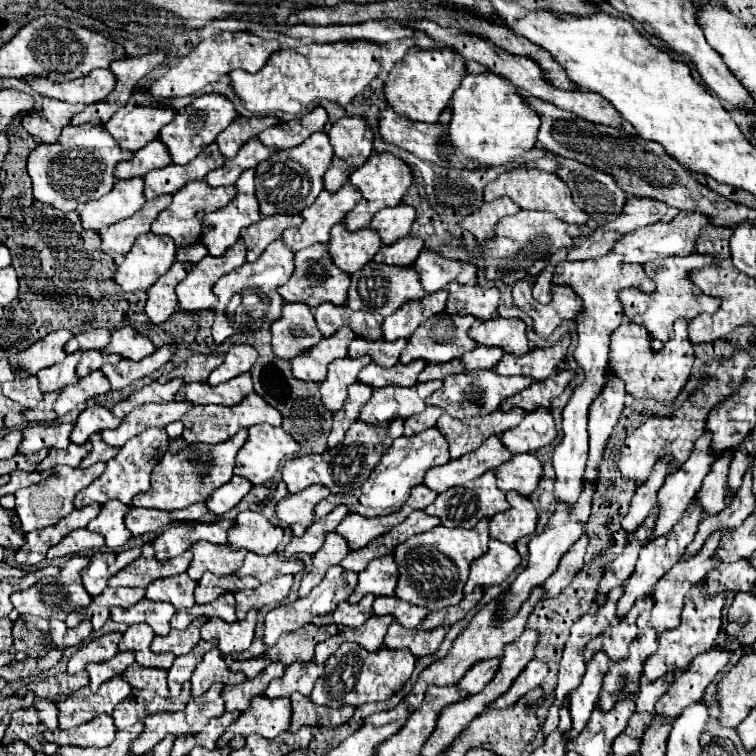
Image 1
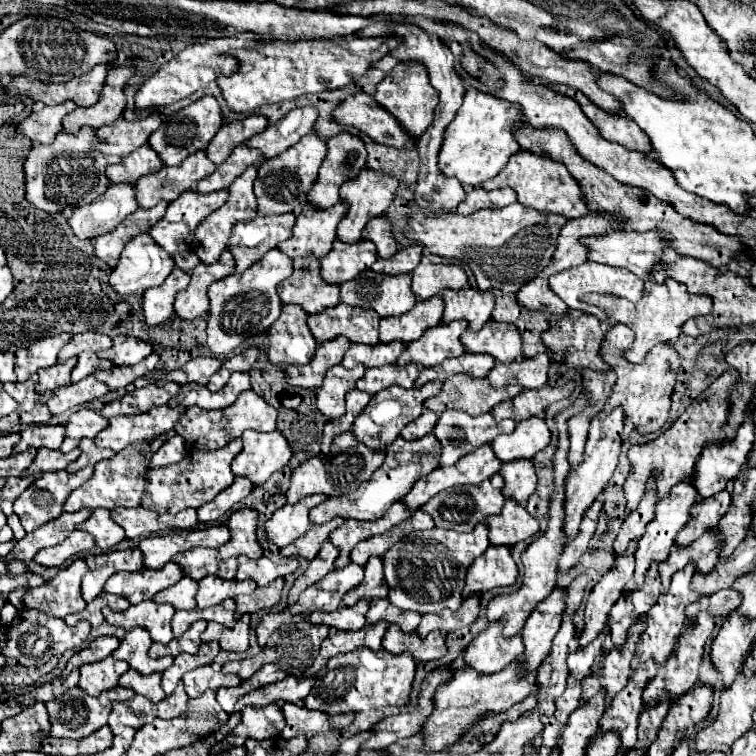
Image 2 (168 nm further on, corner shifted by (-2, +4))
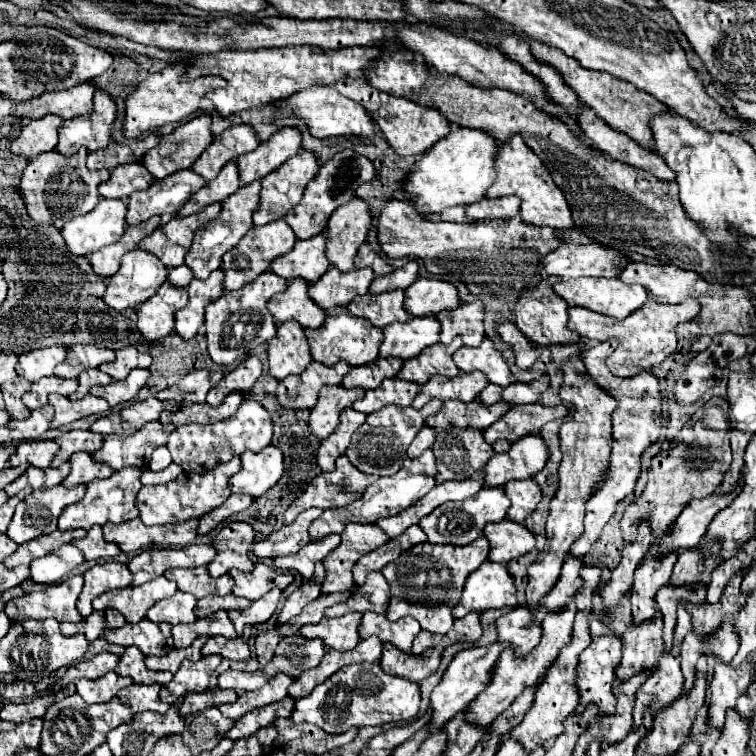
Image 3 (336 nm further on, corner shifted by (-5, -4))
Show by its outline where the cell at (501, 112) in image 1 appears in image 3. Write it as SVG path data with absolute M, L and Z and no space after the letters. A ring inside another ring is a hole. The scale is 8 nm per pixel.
M460 127L440 139L430 151L410 167L404 191L414 197L414 209L418 215L438 213L446 207L470 205L486 195L486 189L494 183L494 151L498 149L496 139L482 131Z

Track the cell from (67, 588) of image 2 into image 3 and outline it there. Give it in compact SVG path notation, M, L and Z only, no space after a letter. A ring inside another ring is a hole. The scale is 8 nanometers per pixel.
M72 575L66 581L52 585L44 591L34 591L12 599L6 603L4 613L10 621L24 621L24 619L46 619L52 617L56 621L72 621L78 623L82 617L76 609L76 599L82 591L82 575Z

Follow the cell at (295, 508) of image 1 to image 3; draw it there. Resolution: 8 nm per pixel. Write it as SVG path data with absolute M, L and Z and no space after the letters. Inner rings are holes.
M292 523L292 525L284 525L282 529L270 533L264 541L254 543L254 555L260 559L266 559L266 557L274 559L280 555L296 553L308 543L310 543L308 529L298 523Z

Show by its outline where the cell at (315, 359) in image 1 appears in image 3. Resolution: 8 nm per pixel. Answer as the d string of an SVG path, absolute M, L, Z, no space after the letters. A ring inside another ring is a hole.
M310 363L302 375L292 375L280 381L276 389L276 399L284 409L312 409L318 399L318 391L324 385L340 385L348 373L346 363L336 363L334 367L322 367L320 363Z

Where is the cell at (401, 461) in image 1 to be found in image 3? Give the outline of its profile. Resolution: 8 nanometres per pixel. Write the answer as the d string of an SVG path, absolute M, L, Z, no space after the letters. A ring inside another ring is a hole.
M426 449L420 457L406 459L406 463L402 465L402 469L396 475L380 477L374 485L370 485L366 489L366 493L362 495L362 499L358 499L358 503L350 503L350 507L342 507L342 509L334 509L334 511L324 511L316 521L312 521L310 539L318 541L318 539L324 539L326 535L342 533L344 525L348 525L348 523L376 523L380 517L398 515L400 511L408 509L410 505L420 501L436 485L434 477L436 477L436 459L434 459L434 453L430 449Z

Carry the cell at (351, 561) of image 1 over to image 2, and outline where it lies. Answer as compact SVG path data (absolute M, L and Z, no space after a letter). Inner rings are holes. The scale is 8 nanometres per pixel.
M375 535L375 537L359 543L351 553L351 563L357 563L363 567L367 563L367 559L373 555L379 555L379 557L383 555L383 535Z

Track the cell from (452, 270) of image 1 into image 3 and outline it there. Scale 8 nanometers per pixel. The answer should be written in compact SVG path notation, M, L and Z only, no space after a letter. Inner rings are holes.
M418 279L406 289L404 309L412 317L438 315L446 309L456 309L458 291L452 283L440 279Z

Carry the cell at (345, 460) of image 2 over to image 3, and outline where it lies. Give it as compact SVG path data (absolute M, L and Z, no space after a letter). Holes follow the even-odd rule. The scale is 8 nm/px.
M342 455L338 459L338 467L332 473L320 473L312 479L306 491L292 501L288 511L284 513L286 523L292 523L302 511L310 507L318 509L334 509L346 507L352 501L360 499L362 493L376 481L378 477L362 475L348 459Z

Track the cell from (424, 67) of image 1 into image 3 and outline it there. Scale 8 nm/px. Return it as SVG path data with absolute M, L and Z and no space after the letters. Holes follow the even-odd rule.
M388 97L388 101L382 103L382 107L378 109L376 123L384 133L388 145L402 157L420 155L428 151L438 139L450 133L450 123L446 123L446 119L438 115L438 111L426 111L426 107L418 107L416 103L410 103L408 99L398 99L398 97Z

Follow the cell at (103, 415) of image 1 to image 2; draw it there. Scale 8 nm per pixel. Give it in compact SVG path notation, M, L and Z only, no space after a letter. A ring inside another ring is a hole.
M81 409L81 411L71 415L71 419L67 423L65 441L63 441L63 445L59 449L63 453L69 453L69 451L73 451L79 445L79 441L83 437L93 439L107 425L109 425L109 421L101 413L95 413L93 409Z

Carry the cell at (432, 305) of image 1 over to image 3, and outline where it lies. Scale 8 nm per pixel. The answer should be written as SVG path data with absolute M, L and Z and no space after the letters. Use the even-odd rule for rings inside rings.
M410 317L406 323L394 323L384 329L384 341L380 345L380 357L400 357L412 359L420 355L426 347L438 343L440 327L436 317L414 319Z

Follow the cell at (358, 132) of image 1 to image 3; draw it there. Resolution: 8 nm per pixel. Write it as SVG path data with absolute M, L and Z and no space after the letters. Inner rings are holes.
M344 149L340 153L336 153L328 163L324 163L320 167L320 171L316 173L316 177L306 185L302 201L288 211L288 215L284 217L284 221L292 227L296 239L310 239L316 237L320 233L324 233L330 215L344 203L348 203L354 197L354 191L366 183L366 181L374 181L378 179L378 171L376 167L362 155Z

